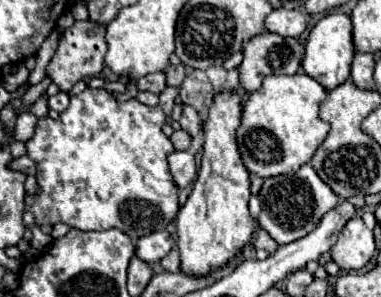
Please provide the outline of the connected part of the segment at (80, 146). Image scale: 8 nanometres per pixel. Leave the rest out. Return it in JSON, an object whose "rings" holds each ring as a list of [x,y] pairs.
{"rings":[[[86,88],[82,94],[78,96],[72,96],[70,98],[70,106],[60,114],[58,120],[52,120],[52,118],[40,118],[38,120],[38,126],[36,126],[36,132],[34,132],[34,138],[26,142],[26,150],[28,150],[28,156],[38,164],[40,172],[38,172],[38,184],[40,184],[40,194],[38,196],[26,196],[26,210],[30,210],[34,216],[36,216],[36,224],[42,226],[42,224],[58,224],[58,222],[64,222],[72,228],[78,228],[82,232],[90,232],[90,230],[108,230],[108,228],[118,228],[122,230],[124,234],[128,234],[132,240],[138,240],[154,230],[162,230],[166,228],[168,222],[174,220],[176,212],[178,212],[178,198],[176,198],[176,184],[170,176],[170,170],[168,170],[168,156],[174,152],[174,146],[172,142],[164,136],[162,132],[162,124],[166,122],[166,116],[162,112],[160,106],[144,106],[140,104],[138,100],[126,100],[126,102],[116,102],[114,96],[104,90],[104,88]]]}

